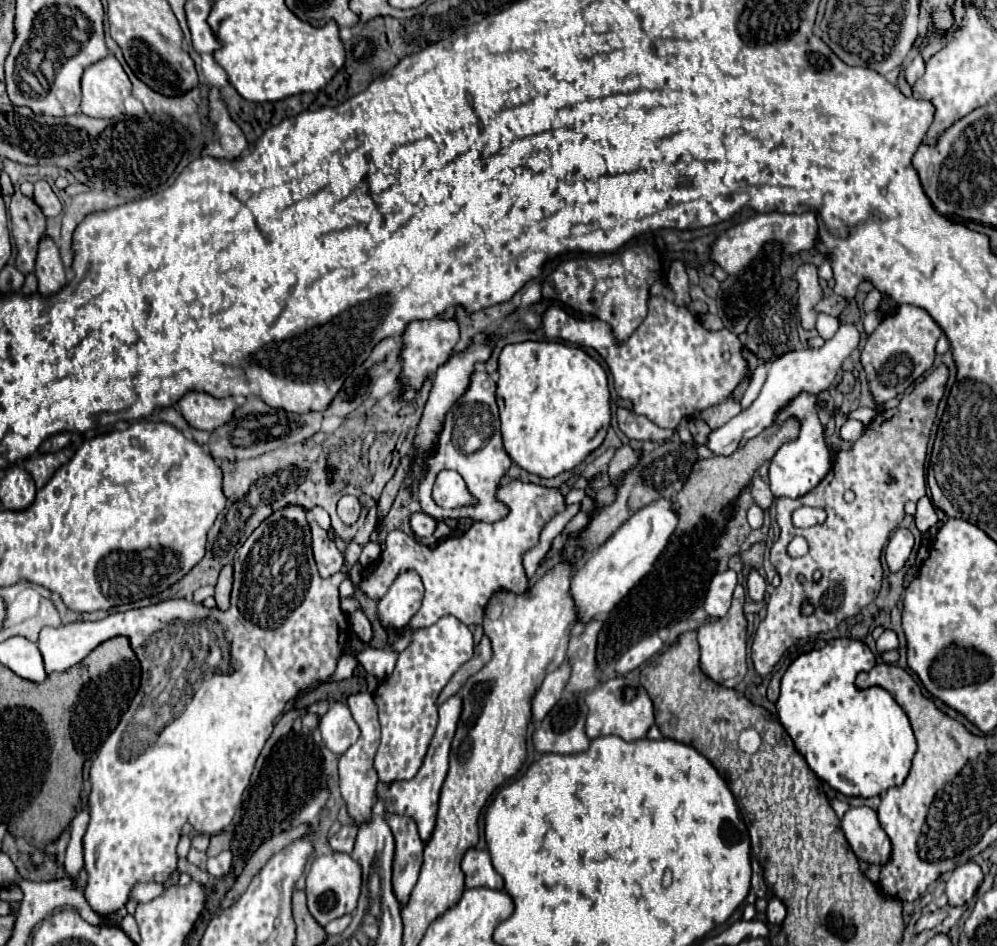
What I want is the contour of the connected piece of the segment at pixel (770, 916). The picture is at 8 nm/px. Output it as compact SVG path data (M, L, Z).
M771 896L767 904L767 920L771 924L781 924L785 920L785 904L775 896Z

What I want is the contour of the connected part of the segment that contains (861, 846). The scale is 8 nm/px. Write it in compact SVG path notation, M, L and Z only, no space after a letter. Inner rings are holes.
M869 806L849 808L841 818L841 830L861 860L869 864L885 864L889 860L891 842L879 826L877 812Z

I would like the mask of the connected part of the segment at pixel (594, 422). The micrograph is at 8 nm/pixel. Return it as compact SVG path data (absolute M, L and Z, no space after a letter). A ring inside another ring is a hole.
M561 342L509 344L499 356L497 404L507 454L523 470L553 478L601 446L611 422L607 374L597 360Z

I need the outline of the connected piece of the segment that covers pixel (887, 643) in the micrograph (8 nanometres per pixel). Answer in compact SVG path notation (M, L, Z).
M885 630L879 640L877 640L877 650L879 652L887 652L887 650L895 650L899 646L897 642L897 634L893 630Z

